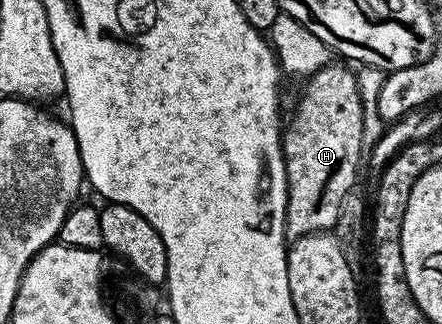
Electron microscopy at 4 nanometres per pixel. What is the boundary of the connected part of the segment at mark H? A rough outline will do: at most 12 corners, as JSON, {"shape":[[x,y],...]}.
{"shape":[[350,65],[306,79],[282,133],[287,238],[334,231],[357,186]]}

